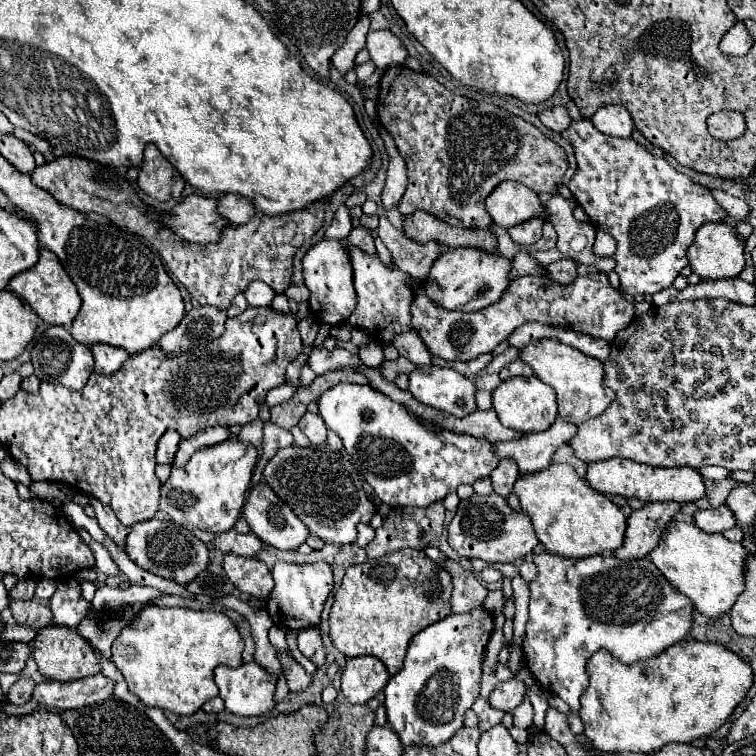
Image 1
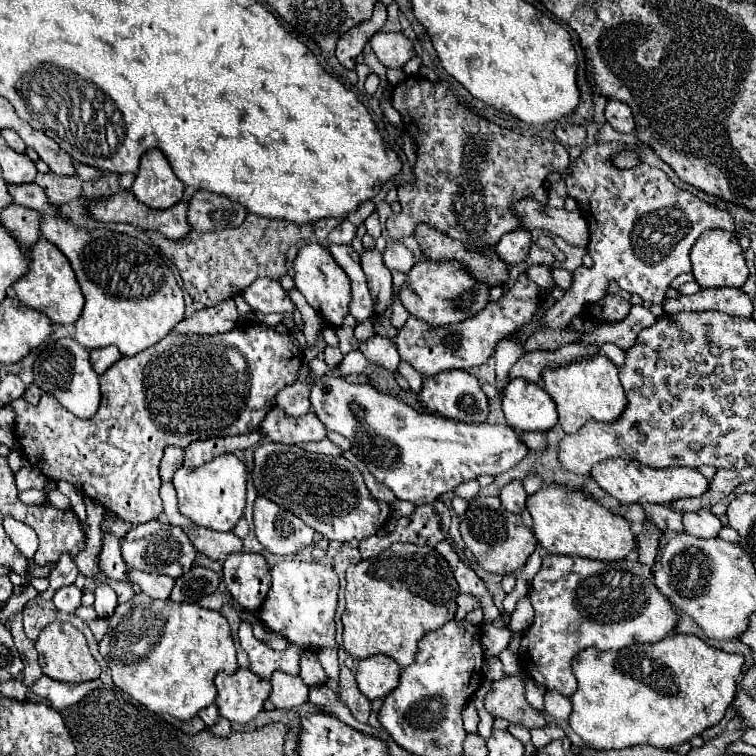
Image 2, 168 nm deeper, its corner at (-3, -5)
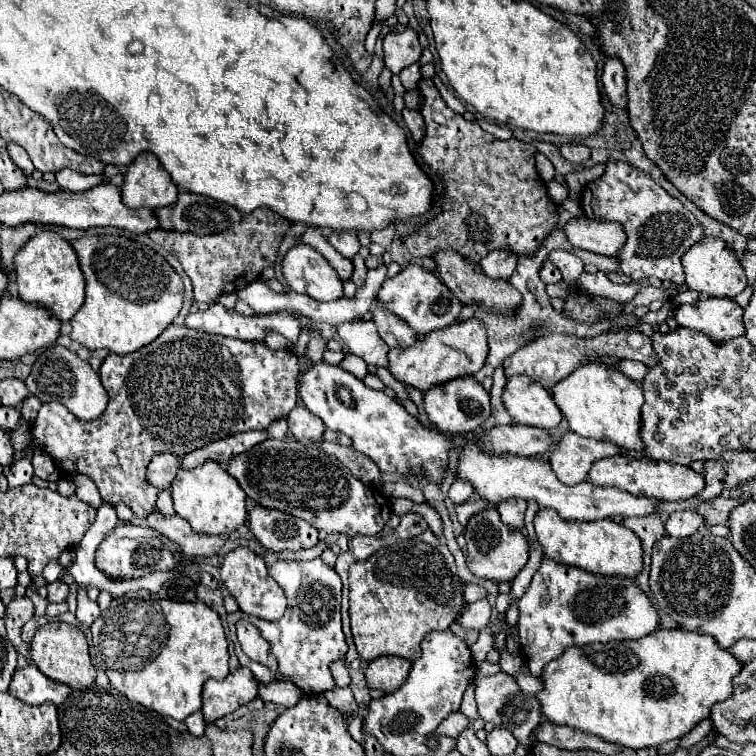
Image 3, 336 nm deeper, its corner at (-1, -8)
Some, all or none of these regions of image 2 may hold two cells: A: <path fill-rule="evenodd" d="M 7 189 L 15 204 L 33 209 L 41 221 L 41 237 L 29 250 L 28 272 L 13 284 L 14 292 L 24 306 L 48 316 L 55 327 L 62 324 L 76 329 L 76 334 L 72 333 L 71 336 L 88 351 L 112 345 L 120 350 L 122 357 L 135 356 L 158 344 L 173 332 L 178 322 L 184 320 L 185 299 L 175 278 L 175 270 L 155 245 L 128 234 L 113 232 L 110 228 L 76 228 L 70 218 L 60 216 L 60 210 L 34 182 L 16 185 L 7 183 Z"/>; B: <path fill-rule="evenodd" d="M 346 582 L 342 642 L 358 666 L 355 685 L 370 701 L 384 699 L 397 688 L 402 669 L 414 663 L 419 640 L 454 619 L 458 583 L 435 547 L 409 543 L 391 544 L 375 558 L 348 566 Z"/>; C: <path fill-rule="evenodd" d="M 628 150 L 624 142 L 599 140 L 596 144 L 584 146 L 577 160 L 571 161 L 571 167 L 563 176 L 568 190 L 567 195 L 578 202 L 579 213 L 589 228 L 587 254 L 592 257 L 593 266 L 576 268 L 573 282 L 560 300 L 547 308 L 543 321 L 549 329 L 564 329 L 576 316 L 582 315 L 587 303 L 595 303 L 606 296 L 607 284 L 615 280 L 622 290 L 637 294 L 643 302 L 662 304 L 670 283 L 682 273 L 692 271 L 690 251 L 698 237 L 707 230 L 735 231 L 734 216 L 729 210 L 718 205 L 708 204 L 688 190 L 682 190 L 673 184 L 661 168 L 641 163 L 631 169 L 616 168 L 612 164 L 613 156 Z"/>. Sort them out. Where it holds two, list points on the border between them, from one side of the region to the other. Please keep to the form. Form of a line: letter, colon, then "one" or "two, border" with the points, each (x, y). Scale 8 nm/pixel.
A: two, border (40, 237), (47, 239), (68, 260), (83, 295), (83, 307), (73, 326)
B: two, border (356, 662), (375, 653), (384, 653), (391, 657), (401, 669)
C: one

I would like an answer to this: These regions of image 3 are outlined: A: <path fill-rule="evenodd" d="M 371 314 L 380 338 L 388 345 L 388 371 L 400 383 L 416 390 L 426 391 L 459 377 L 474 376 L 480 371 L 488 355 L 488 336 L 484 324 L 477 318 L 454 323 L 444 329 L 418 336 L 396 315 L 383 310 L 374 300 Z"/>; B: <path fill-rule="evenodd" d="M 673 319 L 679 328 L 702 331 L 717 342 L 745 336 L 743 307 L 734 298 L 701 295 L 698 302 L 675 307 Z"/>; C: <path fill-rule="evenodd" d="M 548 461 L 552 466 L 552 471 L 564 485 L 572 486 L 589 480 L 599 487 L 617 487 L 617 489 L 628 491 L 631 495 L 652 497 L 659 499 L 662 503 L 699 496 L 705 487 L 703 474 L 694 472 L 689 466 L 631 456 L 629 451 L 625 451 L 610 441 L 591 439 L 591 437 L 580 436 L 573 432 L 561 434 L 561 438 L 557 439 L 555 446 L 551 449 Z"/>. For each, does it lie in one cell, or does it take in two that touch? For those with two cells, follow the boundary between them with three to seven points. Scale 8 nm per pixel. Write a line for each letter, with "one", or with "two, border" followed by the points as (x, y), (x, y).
A: two, border (419, 336), (411, 346), (405, 349), (399, 347), (389, 348)
B: one
C: two, border (629, 453), (619, 453), (599, 458), (589, 469), (589, 479)

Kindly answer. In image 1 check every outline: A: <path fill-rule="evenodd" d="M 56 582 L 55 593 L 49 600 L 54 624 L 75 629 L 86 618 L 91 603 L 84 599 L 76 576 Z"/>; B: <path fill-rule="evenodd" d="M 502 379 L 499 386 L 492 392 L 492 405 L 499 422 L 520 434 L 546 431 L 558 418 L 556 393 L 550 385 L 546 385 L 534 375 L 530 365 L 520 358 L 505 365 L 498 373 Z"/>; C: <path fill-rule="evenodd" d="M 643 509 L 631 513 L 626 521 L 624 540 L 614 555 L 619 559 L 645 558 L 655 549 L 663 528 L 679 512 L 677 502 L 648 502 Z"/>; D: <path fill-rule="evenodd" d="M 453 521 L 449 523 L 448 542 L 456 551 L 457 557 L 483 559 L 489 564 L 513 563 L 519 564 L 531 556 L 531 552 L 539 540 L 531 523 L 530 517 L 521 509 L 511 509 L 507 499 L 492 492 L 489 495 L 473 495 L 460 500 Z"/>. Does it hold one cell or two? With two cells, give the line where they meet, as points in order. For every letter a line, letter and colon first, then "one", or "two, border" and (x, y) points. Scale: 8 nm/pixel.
A: one
B: two, border (533, 375), (517, 375), (502, 380)
C: one
D: one

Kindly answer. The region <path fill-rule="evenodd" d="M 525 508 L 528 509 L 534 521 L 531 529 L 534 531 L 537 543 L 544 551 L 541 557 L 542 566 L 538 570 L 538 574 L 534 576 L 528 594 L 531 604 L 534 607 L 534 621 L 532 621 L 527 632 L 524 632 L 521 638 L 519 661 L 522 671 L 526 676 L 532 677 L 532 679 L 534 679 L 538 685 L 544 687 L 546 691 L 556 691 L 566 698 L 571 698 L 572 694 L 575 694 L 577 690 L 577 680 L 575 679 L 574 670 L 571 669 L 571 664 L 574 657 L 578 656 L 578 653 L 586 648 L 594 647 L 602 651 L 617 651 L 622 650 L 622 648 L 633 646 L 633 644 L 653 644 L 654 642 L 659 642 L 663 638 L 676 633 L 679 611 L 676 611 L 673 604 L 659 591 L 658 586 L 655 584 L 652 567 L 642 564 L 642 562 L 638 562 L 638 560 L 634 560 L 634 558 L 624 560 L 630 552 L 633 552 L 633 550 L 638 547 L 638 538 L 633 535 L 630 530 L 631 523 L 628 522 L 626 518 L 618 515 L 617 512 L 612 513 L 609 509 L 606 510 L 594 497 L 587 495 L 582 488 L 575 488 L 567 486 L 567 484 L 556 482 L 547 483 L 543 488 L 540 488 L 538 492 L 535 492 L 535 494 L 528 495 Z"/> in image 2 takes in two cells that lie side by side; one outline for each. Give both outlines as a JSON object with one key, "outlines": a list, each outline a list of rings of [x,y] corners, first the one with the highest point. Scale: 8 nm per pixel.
{"outlines":[[[[547,483],[535,494],[528,495],[525,508],[531,514],[534,521],[531,529],[544,552],[611,563],[624,560],[638,547],[638,538],[630,530],[631,523],[617,512],[606,510],[582,488]]],[[[542,552],[542,566],[532,580],[529,597],[534,607],[534,621],[521,638],[519,661],[526,676],[532,677],[546,691],[556,691],[571,698],[577,690],[572,661],[586,648],[617,651],[633,644],[653,644],[676,633],[678,613],[655,584],[653,569],[634,558],[611,563],[579,556]]]]}

